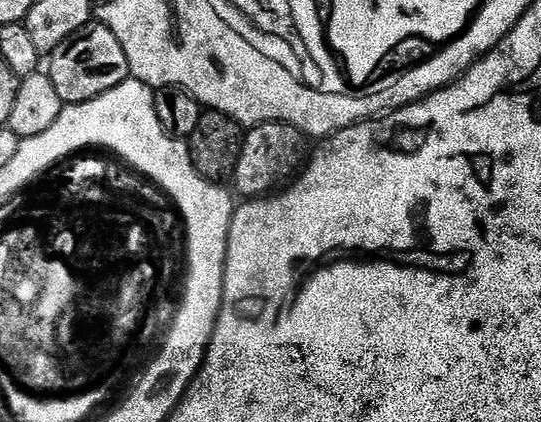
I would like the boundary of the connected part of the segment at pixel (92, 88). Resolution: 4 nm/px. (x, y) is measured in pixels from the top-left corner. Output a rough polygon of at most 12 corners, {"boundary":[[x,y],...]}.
{"boundary":[[104,22],[49,56],[65,104],[88,102],[131,77]]}

